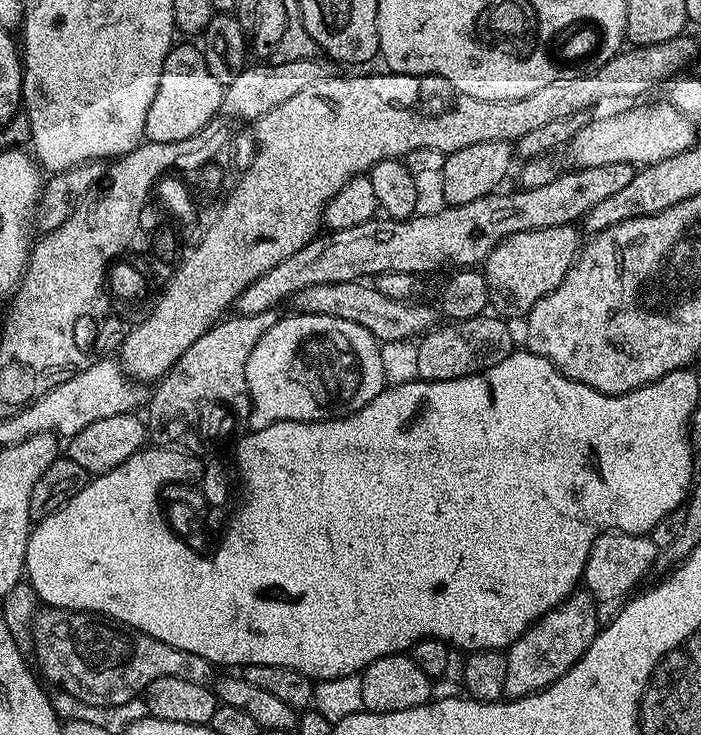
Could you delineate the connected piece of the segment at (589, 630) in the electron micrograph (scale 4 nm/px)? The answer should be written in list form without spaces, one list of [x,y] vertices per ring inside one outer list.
[[[577,590],[557,606],[527,628],[521,636],[506,649],[506,686],[504,696],[515,698],[528,696],[531,692],[541,692],[555,680],[562,678],[575,666],[578,658],[590,646],[596,636],[597,601],[587,591]]]

